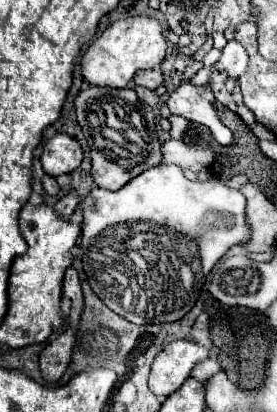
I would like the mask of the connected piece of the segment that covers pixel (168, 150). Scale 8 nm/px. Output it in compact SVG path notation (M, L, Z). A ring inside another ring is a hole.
M168 139L166 143L162 143L162 163L174 163L184 171L202 171L212 163L212 159L214 151L210 147L186 145L176 139Z

